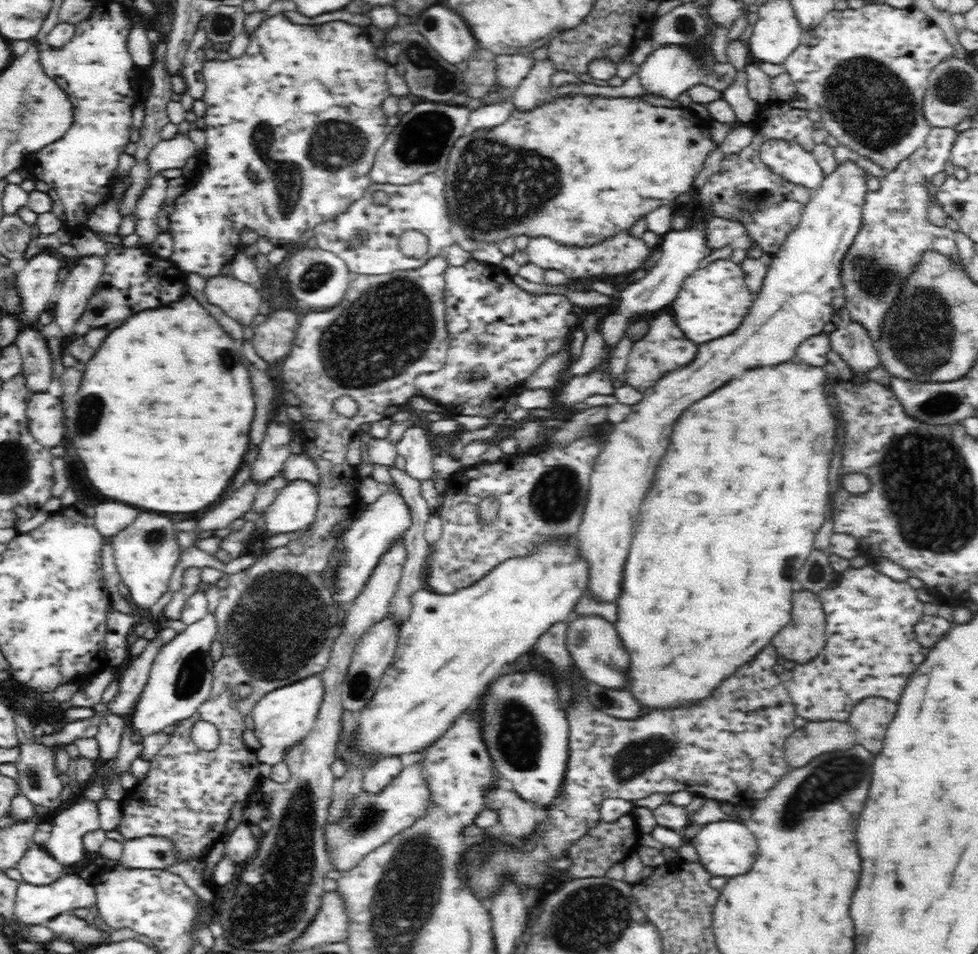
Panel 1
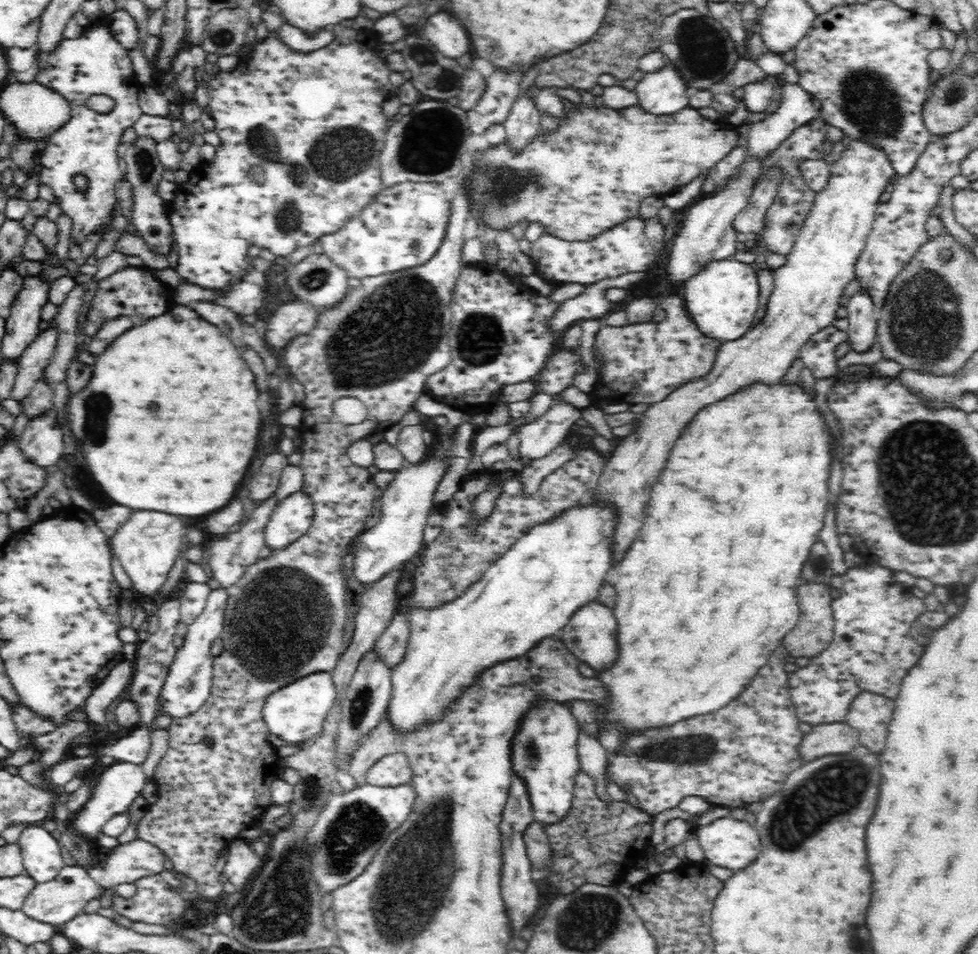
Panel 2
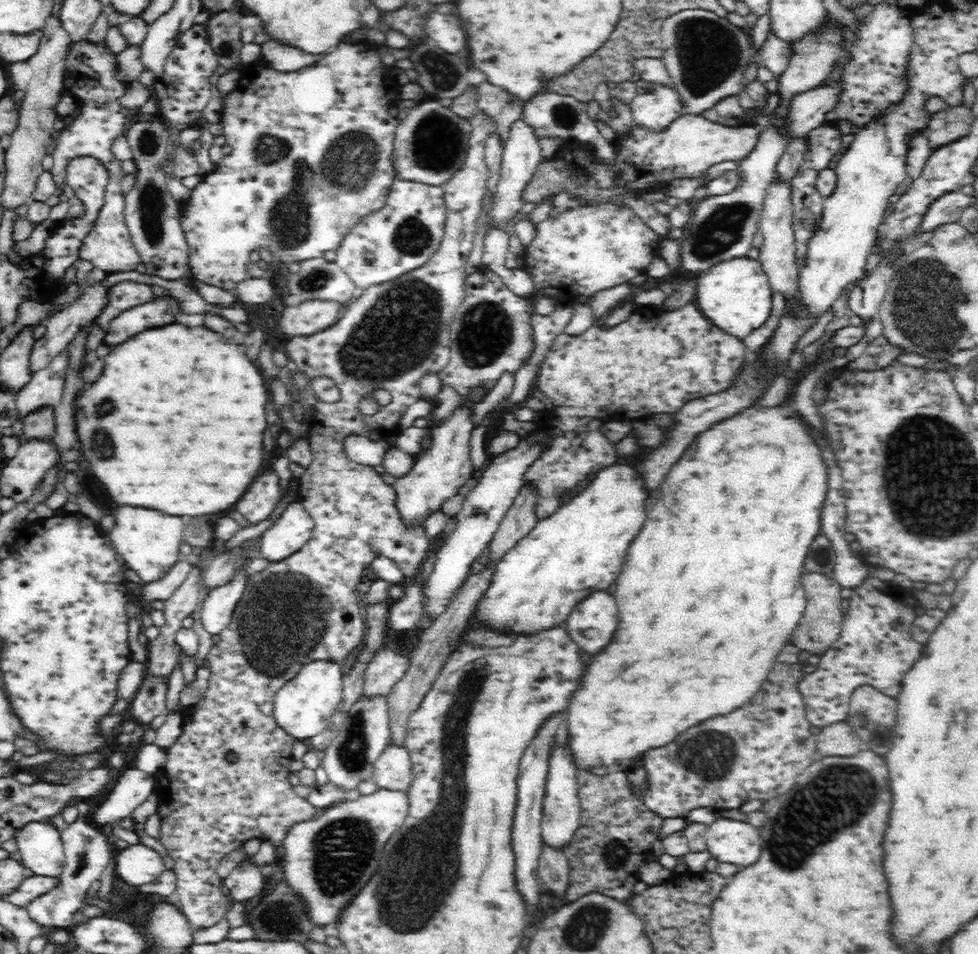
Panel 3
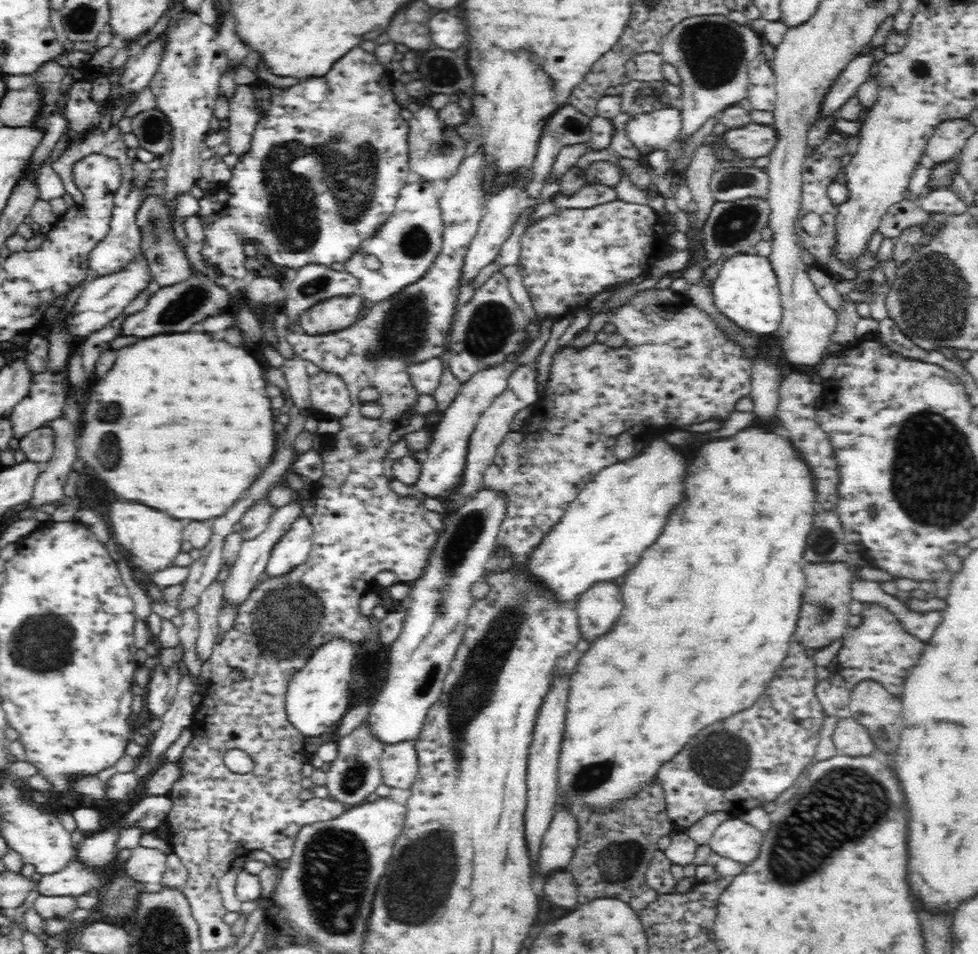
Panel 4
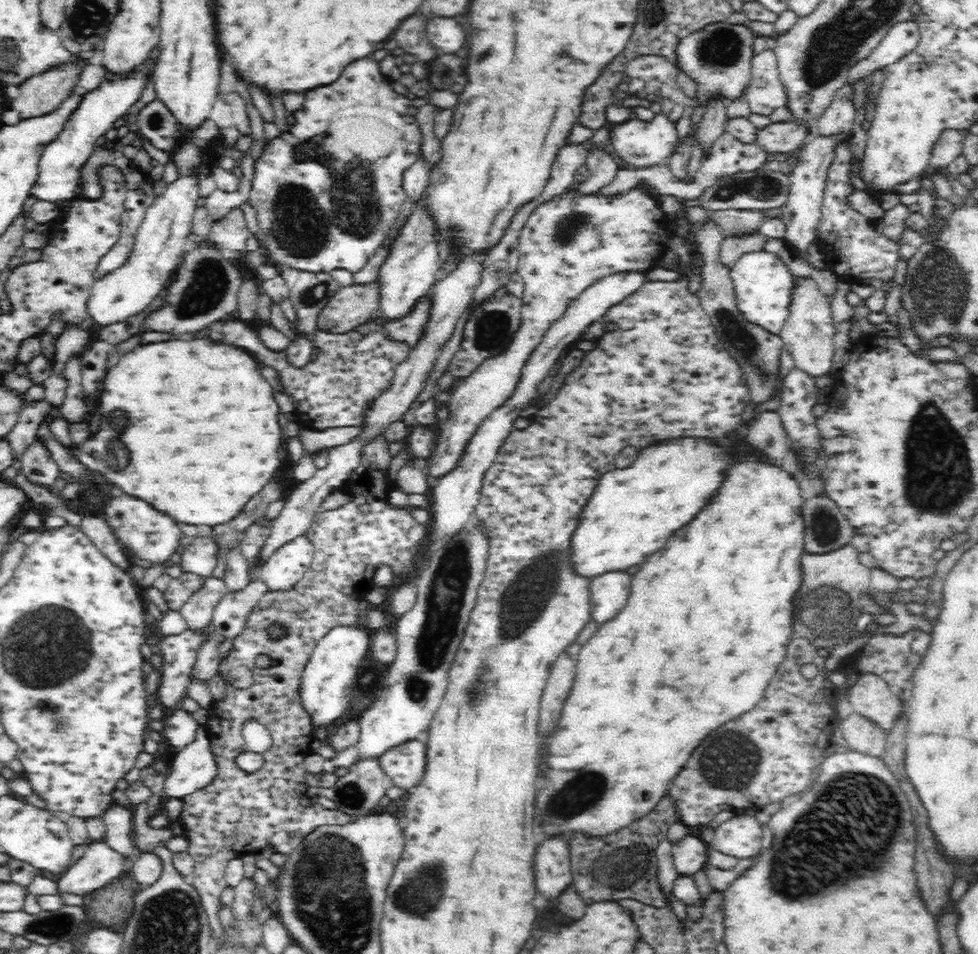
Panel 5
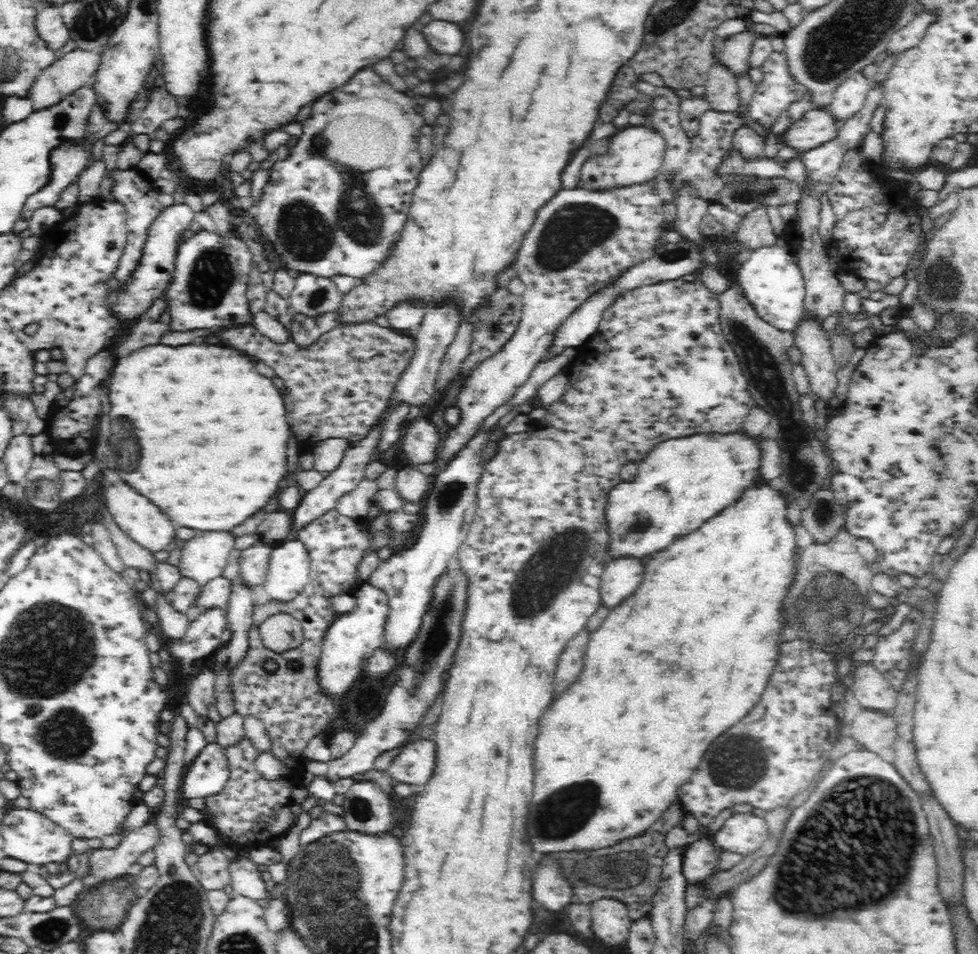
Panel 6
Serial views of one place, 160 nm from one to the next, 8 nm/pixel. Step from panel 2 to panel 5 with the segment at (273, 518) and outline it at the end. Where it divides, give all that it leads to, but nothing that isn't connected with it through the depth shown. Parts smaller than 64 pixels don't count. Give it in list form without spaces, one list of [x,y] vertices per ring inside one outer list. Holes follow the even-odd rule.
[[[298,536],[278,547],[259,568],[258,577],[272,592],[288,592],[303,579],[314,556],[313,544]]]

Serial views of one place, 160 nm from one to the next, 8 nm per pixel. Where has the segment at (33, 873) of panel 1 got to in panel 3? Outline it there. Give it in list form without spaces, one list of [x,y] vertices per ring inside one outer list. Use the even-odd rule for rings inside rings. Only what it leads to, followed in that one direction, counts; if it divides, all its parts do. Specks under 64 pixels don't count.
[[[48,820],[27,822],[14,834],[24,866],[38,876],[60,877],[66,864],[60,829]]]

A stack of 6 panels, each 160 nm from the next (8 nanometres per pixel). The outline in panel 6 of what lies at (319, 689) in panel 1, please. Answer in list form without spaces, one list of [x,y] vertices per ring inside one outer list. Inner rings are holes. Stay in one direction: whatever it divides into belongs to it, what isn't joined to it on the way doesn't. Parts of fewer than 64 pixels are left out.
[[[361,582],[352,594],[356,598],[356,606],[350,612],[338,614],[329,624],[321,647],[318,672],[325,692],[333,698],[342,696],[352,686],[367,659],[385,645],[384,630],[390,612],[388,593],[372,583]]]

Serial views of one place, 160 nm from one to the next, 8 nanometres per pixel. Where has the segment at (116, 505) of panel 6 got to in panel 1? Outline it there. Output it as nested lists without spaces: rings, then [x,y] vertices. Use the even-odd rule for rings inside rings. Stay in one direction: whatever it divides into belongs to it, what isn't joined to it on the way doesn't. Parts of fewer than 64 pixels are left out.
[[[142,512],[130,526],[108,539],[113,549],[115,566],[121,580],[128,587],[128,600],[135,610],[148,610],[168,591],[170,577],[182,551],[178,544],[178,532],[170,518],[152,512]]]

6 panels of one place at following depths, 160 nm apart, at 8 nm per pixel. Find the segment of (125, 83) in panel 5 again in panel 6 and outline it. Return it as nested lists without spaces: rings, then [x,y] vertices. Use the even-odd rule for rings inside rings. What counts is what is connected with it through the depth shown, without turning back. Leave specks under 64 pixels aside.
[[[88,138],[82,144],[63,143],[60,148],[56,148],[52,152],[52,180],[36,194],[28,197],[24,209],[20,212],[19,220],[29,220],[32,218],[33,213],[38,208],[46,206],[54,206],[54,203],[59,200],[60,193],[72,182],[79,179],[82,170],[90,164],[90,143]]]

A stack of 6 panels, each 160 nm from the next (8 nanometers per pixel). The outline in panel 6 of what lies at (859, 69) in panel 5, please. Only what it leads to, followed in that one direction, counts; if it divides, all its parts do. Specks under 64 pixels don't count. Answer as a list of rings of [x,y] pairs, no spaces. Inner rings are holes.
[[[921,7],[920,12],[914,17],[902,30],[894,32],[892,40],[888,42],[888,48],[886,51],[888,54],[898,54],[916,46],[924,35],[927,28],[930,28],[930,24],[938,22],[939,15],[932,10],[926,10]]]

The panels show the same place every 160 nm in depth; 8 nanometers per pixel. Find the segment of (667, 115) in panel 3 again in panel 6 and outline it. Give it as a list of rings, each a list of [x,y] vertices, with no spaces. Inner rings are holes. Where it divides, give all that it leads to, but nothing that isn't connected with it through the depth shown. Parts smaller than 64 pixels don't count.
[[[626,126],[610,137],[608,150],[600,156],[591,155],[579,170],[579,185],[592,191],[614,191],[644,184],[652,180],[663,163],[666,143],[662,135],[645,126]]]

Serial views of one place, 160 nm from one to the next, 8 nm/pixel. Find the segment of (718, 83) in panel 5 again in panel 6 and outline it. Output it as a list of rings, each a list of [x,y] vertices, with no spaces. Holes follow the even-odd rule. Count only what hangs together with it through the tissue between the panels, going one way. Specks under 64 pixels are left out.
[[[752,30],[730,36],[722,42],[722,48],[716,49],[716,57],[730,71],[738,76],[749,70],[749,58],[754,40],[758,35]]]

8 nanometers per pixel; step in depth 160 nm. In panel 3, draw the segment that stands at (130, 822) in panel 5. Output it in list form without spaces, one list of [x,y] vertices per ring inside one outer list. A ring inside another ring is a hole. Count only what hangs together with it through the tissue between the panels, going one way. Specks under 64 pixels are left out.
[[[80,813],[72,823],[68,823],[66,828],[60,831],[60,834],[64,846],[64,857],[66,857],[66,864],[60,876],[60,886],[56,886],[48,894],[38,896],[24,906],[34,922],[50,929],[64,929],[72,926],[72,920],[75,920],[74,914],[81,910],[86,892],[96,880],[100,880],[108,862],[114,858],[114,852],[110,850],[113,841],[102,835],[97,827]]]

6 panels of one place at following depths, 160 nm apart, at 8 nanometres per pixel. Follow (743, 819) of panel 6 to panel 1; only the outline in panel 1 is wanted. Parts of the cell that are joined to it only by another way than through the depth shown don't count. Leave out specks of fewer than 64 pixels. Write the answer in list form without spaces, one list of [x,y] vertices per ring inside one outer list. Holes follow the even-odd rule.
[[[722,820],[705,825],[694,837],[692,844],[697,850],[699,861],[712,873],[712,876],[736,876],[744,874],[756,862],[758,844],[754,834],[736,821]]]

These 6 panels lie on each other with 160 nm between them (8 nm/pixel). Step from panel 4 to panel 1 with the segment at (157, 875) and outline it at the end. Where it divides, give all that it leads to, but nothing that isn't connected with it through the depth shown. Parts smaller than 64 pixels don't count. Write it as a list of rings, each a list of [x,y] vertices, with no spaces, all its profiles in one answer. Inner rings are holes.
[[[143,837],[126,841],[123,845],[123,853],[116,862],[119,868],[140,868],[142,870],[162,870],[170,863],[175,863],[175,850],[172,843],[158,839],[158,837]]]

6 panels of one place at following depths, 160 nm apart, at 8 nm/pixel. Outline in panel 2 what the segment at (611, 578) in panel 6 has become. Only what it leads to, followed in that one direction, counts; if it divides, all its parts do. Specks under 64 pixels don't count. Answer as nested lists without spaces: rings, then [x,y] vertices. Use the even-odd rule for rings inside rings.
[[[594,599],[581,606],[571,616],[568,624],[560,630],[559,637],[578,660],[588,664],[598,673],[600,672],[598,668],[608,666],[616,658],[616,628],[618,626],[613,609]]]

